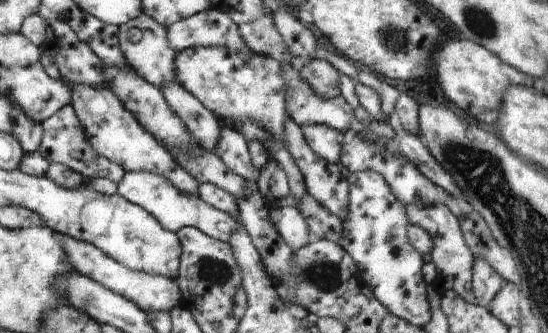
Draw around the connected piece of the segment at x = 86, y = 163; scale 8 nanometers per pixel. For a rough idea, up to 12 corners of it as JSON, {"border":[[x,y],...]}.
{"border":[[75,109],[44,122],[38,153],[81,176],[119,184],[126,172],[93,149]]}

